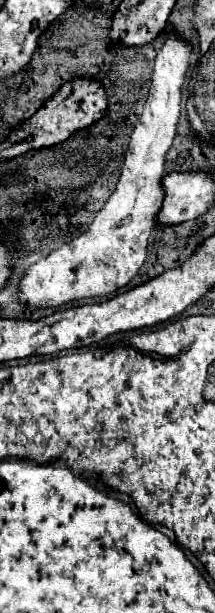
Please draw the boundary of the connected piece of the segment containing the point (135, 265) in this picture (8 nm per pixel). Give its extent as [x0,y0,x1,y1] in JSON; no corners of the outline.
[16,30,192,308]

